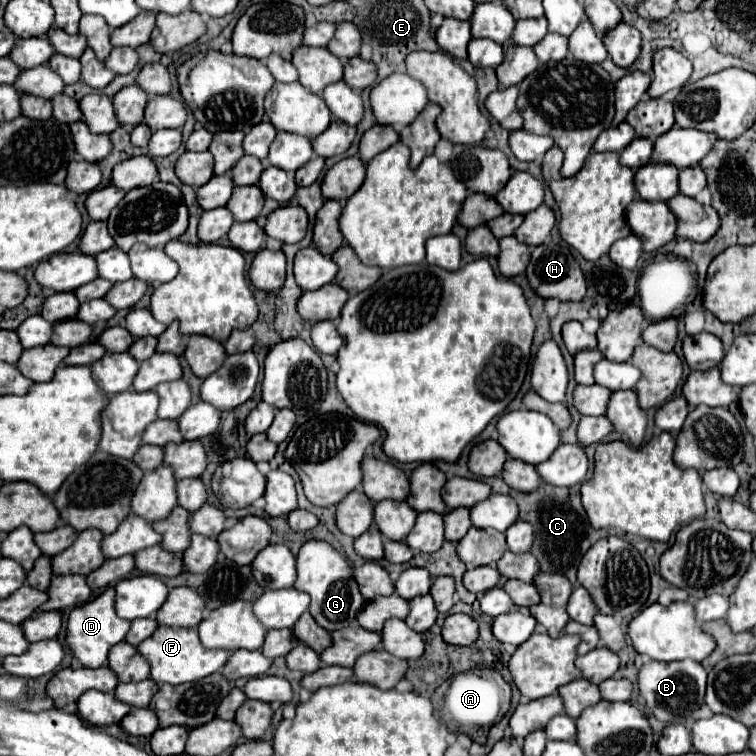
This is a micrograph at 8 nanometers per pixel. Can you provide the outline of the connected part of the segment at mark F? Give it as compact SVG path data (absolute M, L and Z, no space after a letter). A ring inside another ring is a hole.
M158 627L152 637L148 637L146 641L142 641L142 645L138 645L138 651L150 661L150 667L152 667L150 677L154 681L158 681L158 685L164 685L164 683L180 685L180 683L188 683L188 681L198 681L202 677L208 677L208 675L220 671L230 657L230 651L206 649L198 639L196 627L188 627L188 629Z

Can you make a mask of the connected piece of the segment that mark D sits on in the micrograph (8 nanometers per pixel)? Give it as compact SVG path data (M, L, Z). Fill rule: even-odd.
M108 587L96 599L88 601L86 605L76 607L68 617L68 637L66 637L66 641L68 641L68 647L72 649L74 657L78 657L84 667L102 667L102 665L106 665L110 647L124 641L128 631L130 631L130 621L116 615L114 599L116 599L116 591L114 591L114 587Z

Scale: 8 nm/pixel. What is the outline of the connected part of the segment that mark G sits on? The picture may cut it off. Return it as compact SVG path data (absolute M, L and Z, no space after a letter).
M306 541L300 547L300 553L296 557L296 571L298 571L298 579L294 583L294 587L298 591L304 591L310 595L310 613L316 619L316 623L320 627L326 627L330 633L344 629L348 625L352 625L356 621L356 615L360 613L360 609L366 605L358 583L352 575L352 567L346 563L344 555L338 553L330 543L326 541Z

